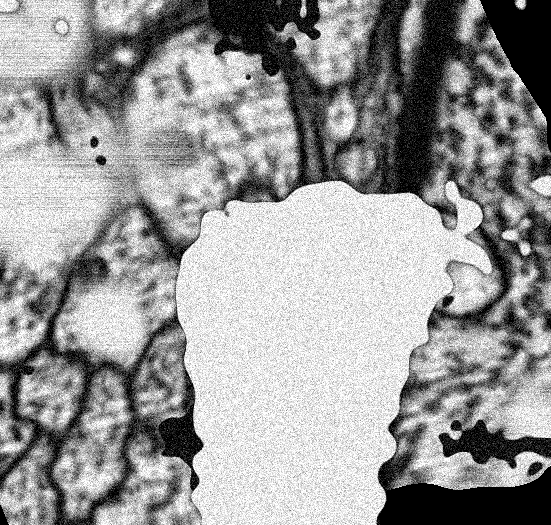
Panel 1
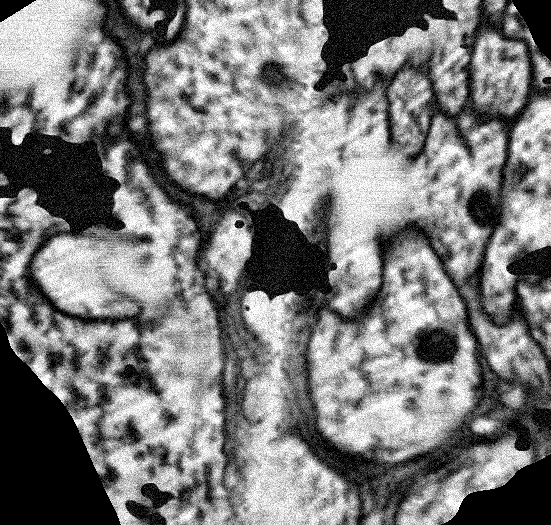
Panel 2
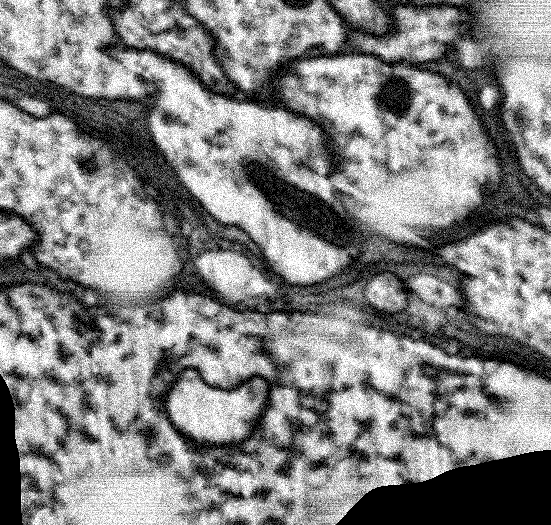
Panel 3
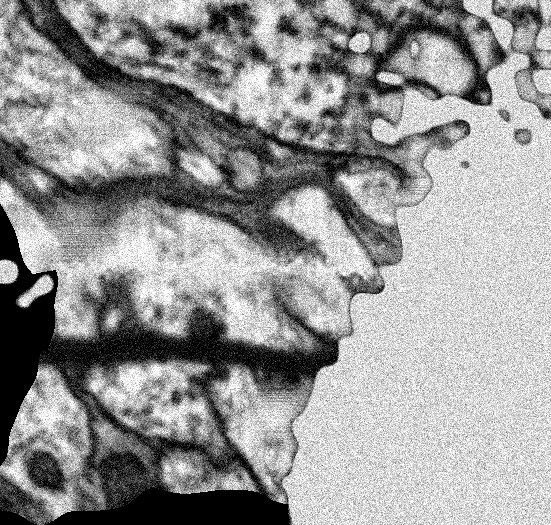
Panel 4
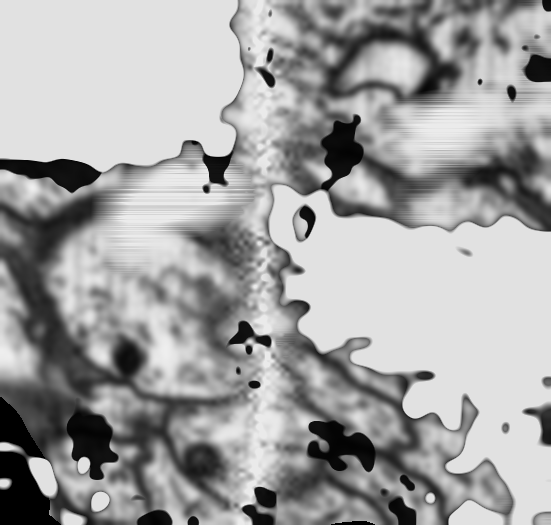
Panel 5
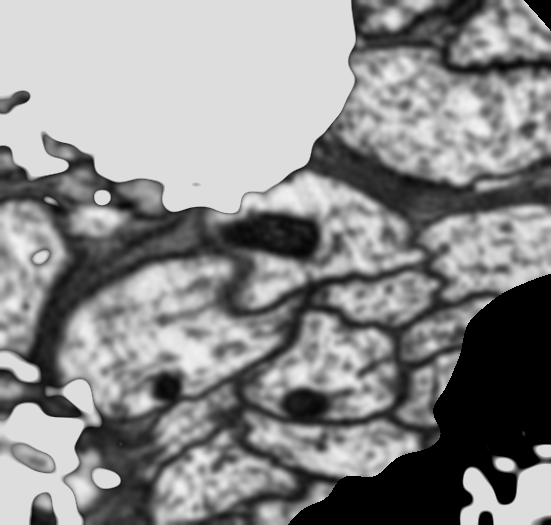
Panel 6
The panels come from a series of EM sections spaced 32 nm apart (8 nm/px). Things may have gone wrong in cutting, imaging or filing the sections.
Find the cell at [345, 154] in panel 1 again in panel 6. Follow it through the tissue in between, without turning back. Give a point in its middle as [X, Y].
[150, 194]

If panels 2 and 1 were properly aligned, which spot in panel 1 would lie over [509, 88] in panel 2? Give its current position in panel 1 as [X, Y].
[40, 379]

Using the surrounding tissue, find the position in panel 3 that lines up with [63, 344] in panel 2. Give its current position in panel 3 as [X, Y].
[276, 455]

